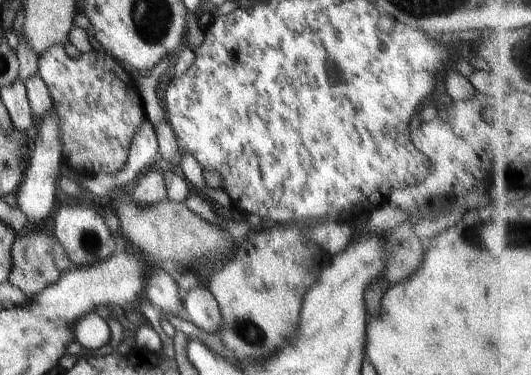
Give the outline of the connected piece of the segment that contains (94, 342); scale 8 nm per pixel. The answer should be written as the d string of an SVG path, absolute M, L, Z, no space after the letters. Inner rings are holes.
M96 312L81 316L73 326L73 335L83 348L98 350L110 340L108 323Z

